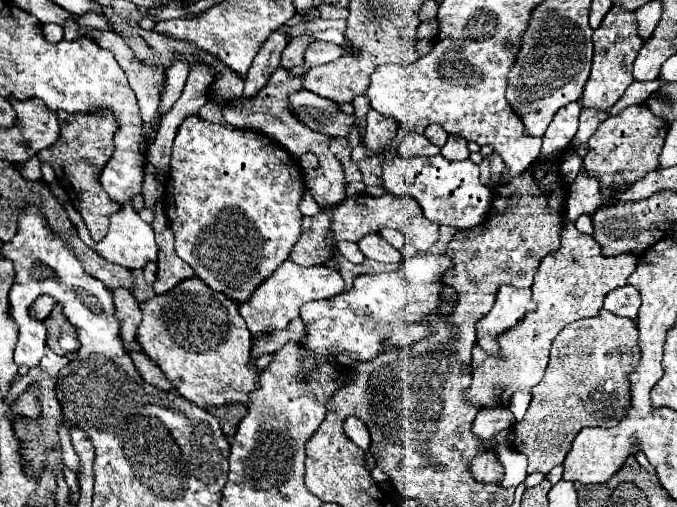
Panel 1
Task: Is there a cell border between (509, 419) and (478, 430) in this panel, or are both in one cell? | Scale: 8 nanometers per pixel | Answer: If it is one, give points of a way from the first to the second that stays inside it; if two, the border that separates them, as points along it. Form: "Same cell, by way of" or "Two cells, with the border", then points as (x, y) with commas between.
Same cell, by way of (495, 416), (483, 421)

